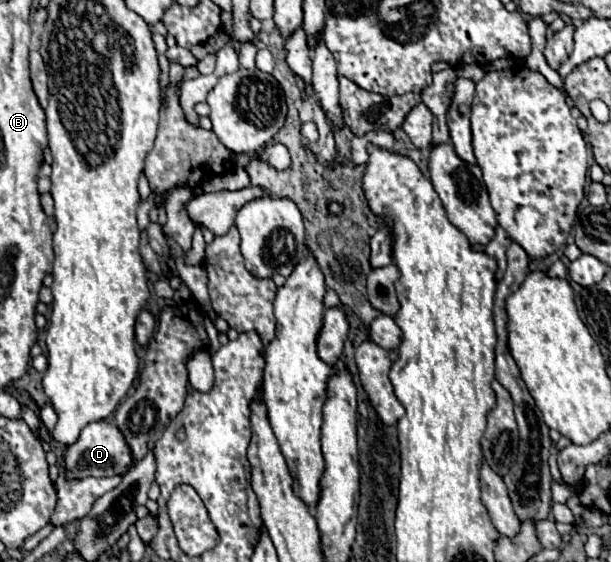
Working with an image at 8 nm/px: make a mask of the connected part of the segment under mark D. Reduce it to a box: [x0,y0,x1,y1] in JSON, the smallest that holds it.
[65,421,135,479]

